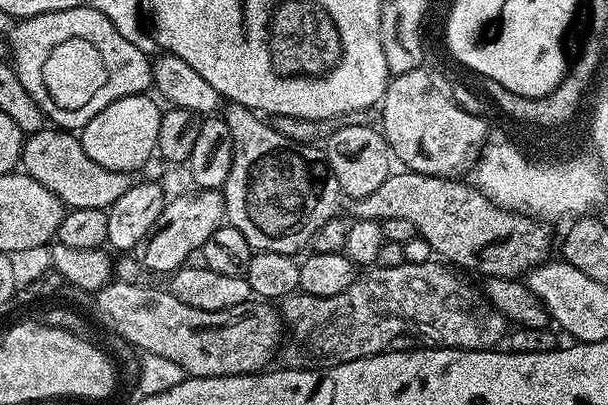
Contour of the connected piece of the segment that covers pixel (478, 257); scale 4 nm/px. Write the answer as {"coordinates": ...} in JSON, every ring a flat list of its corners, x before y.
{"coordinates":[[395,171,377,191,358,198,354,205,358,219,405,219,413,223,432,254,455,267,479,268,484,278,519,279,552,256,550,228,540,218,501,208,463,179]]}

